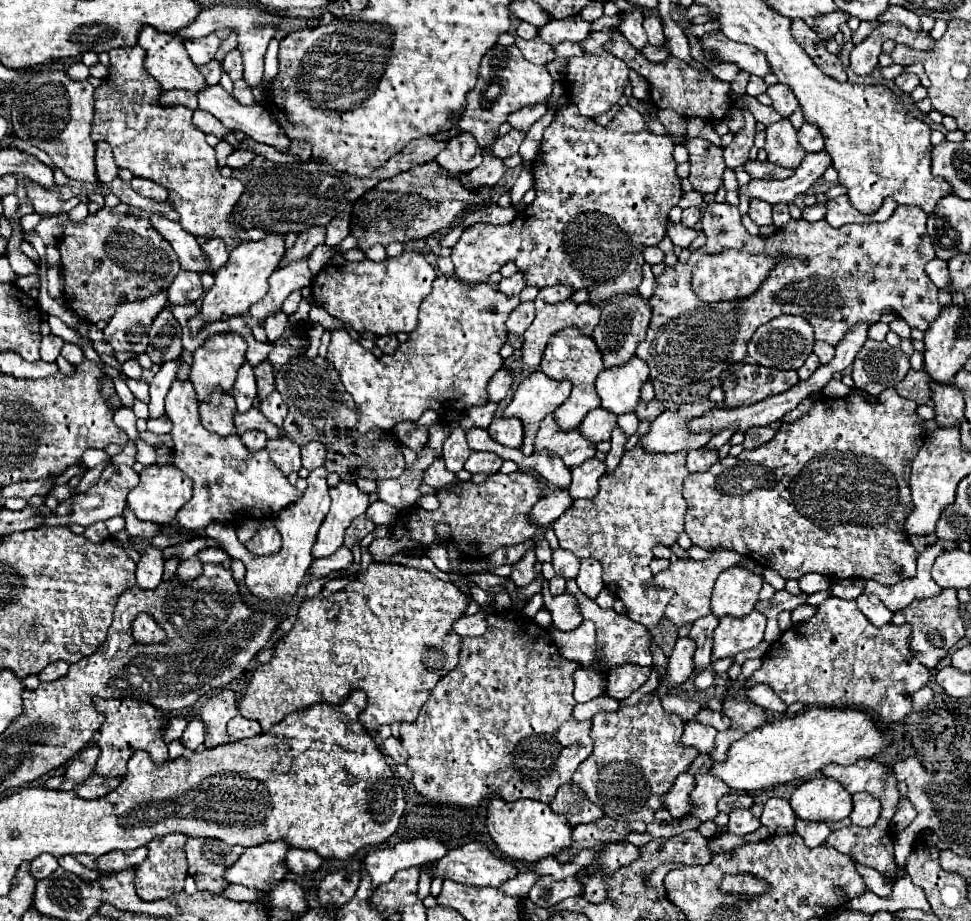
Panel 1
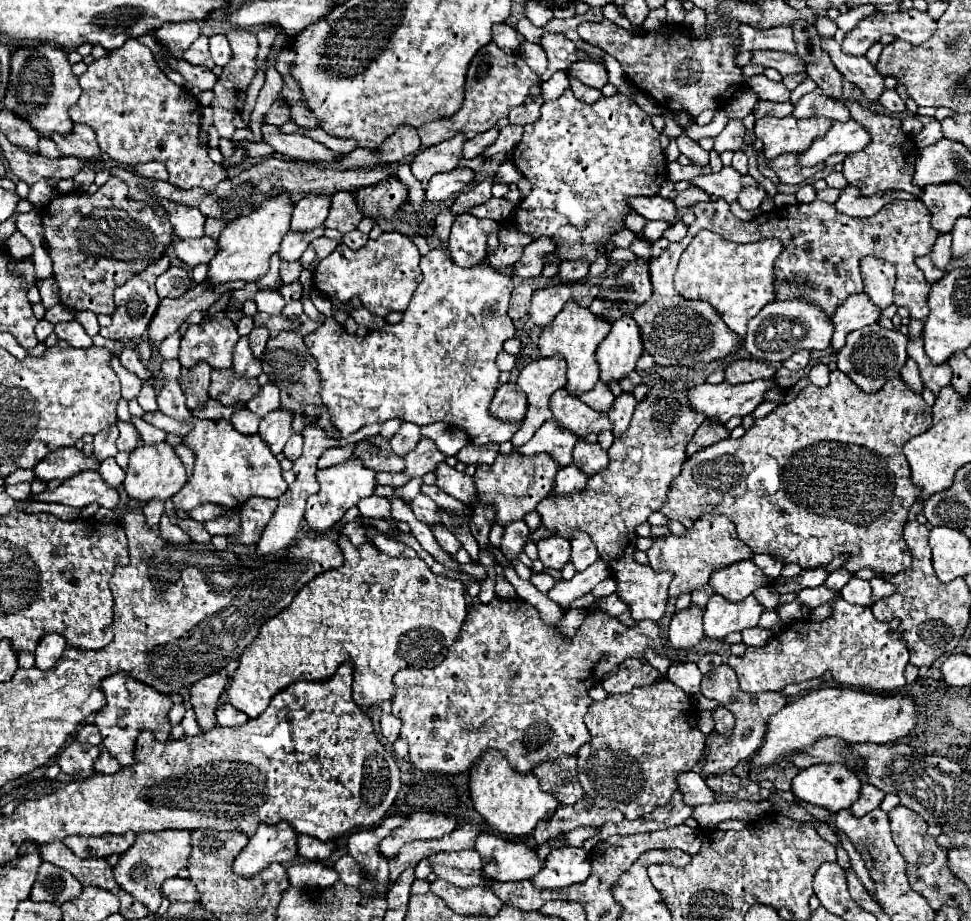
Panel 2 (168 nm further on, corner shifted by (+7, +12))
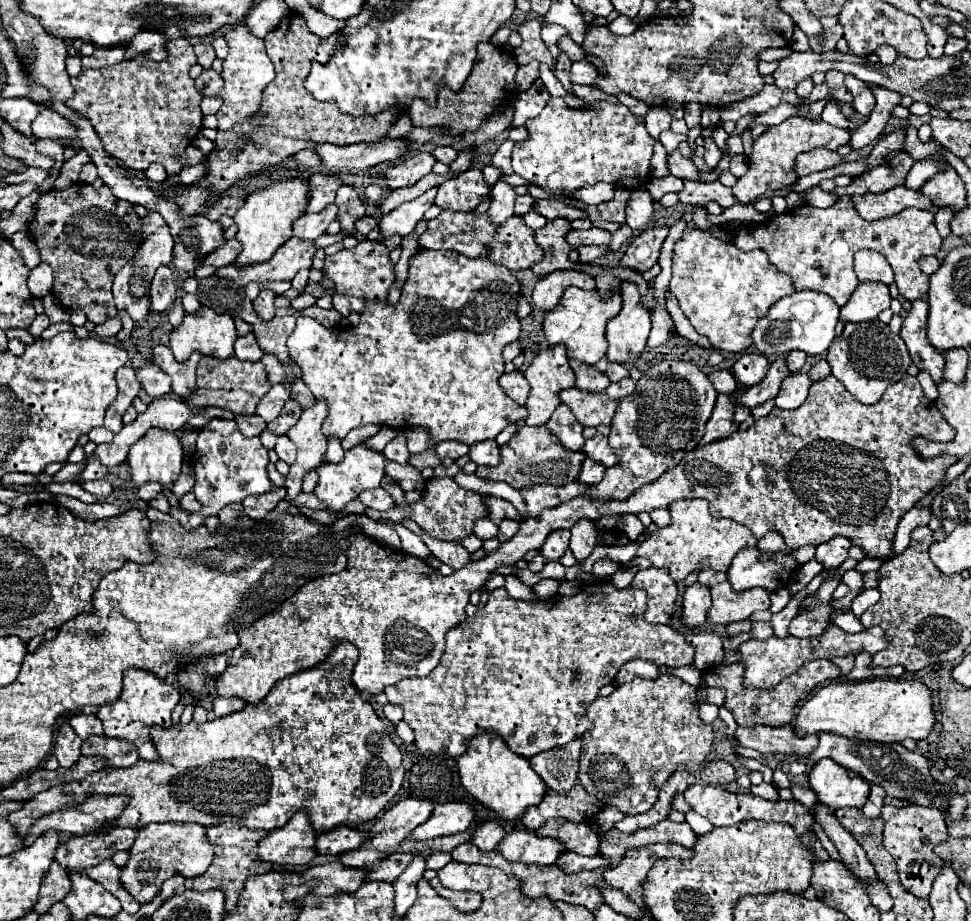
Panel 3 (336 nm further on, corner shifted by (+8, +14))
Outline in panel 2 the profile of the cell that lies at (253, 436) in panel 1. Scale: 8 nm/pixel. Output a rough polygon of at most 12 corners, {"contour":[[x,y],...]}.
{"contour":[[248,408],[234,412],[232,426],[240,434],[258,434],[260,416]]}

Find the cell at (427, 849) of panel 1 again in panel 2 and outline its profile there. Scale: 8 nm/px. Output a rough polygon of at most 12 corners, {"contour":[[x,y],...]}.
{"contour":[[416,812],[380,842],[388,860],[414,840],[432,840],[458,826],[456,816]]}

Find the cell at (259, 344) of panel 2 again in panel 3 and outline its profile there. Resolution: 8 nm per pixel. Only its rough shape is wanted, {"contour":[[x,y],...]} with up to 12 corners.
{"contour":[[263,290],[253,306],[263,322],[275,316],[275,294]]}

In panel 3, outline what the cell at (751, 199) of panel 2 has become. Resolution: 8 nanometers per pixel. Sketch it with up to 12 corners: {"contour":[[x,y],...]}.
{"contour":[[791,116],[755,142],[733,186],[741,204],[797,180],[799,152],[835,150],[849,132]]}

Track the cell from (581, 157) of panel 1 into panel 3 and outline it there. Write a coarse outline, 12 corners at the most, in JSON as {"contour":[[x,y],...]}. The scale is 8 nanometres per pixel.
{"contour":[[551,98],[513,170],[569,198],[643,188],[655,138],[625,104]]}

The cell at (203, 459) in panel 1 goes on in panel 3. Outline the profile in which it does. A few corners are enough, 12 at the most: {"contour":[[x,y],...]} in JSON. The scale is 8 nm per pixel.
{"contour":[[211,418],[193,454],[201,510],[171,508],[185,528],[273,490],[261,440]]}

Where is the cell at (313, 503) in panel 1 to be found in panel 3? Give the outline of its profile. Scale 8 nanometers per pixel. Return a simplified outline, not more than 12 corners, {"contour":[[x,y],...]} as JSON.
{"contour":[[327,404],[303,410],[287,432],[297,460],[287,476],[287,500],[301,492],[307,472],[323,464]]}

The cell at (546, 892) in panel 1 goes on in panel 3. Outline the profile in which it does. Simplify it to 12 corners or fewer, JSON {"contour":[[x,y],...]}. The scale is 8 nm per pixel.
{"contour":[[561,854],[555,864],[565,874],[607,866],[601,856]]}

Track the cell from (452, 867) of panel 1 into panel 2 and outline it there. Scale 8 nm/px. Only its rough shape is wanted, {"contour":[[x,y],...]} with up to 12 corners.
{"contour":[[494,834],[476,838],[484,874],[502,882],[532,878],[536,848]]}

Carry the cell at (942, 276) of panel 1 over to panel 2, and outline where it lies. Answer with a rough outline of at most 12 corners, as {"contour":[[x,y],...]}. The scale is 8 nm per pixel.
{"contour":[[938,236],[932,252],[932,262],[946,270],[950,262],[952,236]]}

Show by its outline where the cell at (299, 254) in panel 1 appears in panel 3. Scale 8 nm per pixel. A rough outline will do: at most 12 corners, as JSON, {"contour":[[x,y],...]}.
{"contour":[[337,176],[309,178],[307,214],[333,204],[341,186]]}

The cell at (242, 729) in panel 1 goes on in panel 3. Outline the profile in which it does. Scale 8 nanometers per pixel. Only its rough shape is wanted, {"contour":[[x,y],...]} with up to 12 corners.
{"contour":[[239,698],[213,700],[215,716],[241,712],[247,704]]}

